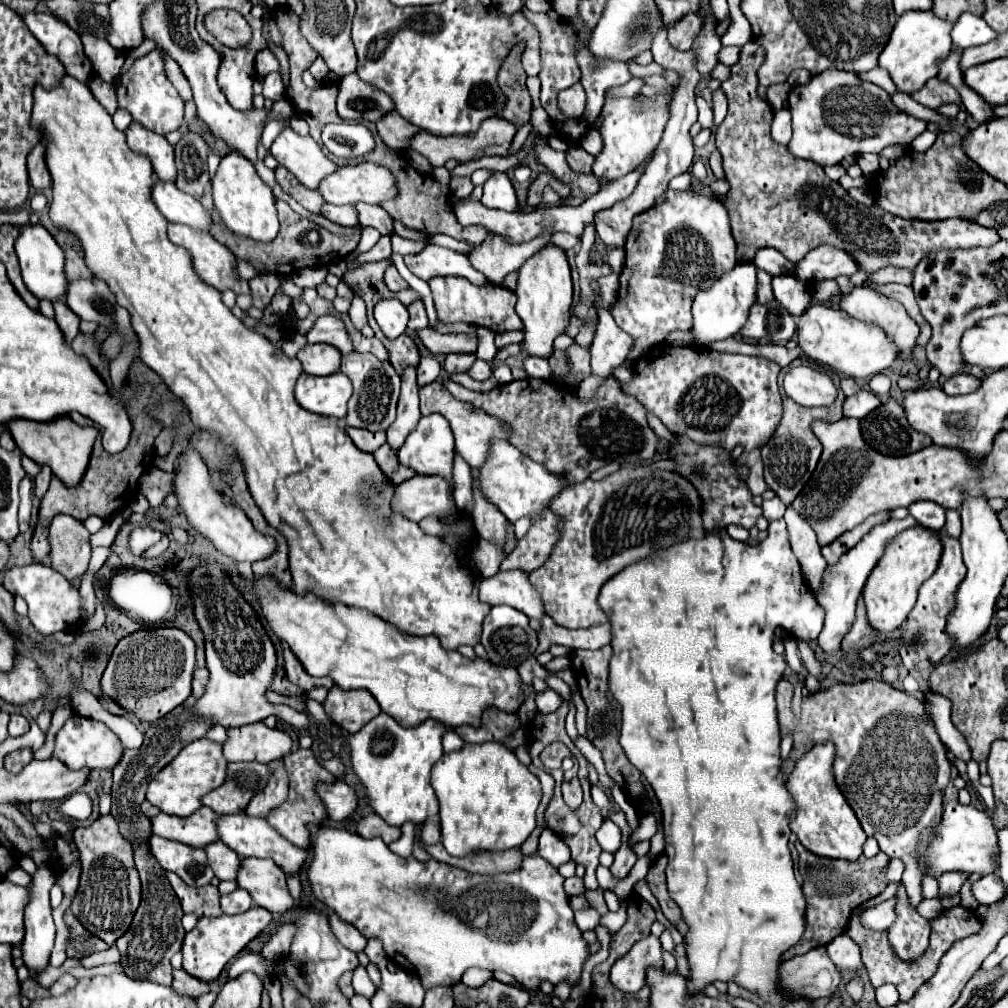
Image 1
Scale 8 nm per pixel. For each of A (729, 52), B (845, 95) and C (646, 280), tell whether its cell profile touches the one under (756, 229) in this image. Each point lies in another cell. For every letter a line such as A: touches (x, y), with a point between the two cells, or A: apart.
A: touches (738, 58)
B: touches (804, 159)
C: touches (731, 230)

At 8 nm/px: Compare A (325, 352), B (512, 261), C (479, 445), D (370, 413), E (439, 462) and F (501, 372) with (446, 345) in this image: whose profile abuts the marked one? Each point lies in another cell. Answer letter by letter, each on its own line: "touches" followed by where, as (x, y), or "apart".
A: apart
B: apart
C: apart
D: apart
E: apart
F: apart

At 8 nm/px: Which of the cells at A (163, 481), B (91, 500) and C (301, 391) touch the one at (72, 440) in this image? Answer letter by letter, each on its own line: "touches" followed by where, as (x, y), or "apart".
A: apart
B: touches (82, 476)
C: apart

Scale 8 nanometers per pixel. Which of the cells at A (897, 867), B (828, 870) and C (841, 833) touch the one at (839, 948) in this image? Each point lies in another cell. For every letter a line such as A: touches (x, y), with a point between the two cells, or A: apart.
A: apart
B: touches (835, 937)
C: apart

